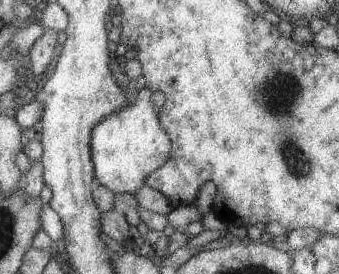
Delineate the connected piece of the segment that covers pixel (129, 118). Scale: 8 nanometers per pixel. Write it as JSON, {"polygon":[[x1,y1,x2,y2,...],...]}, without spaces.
{"polygon":[[139,90,133,103,102,118,90,134,90,157,95,181,115,194,134,195,136,188,144,185,146,174,151,174,168,159,171,141,150,101,151,90]]}

